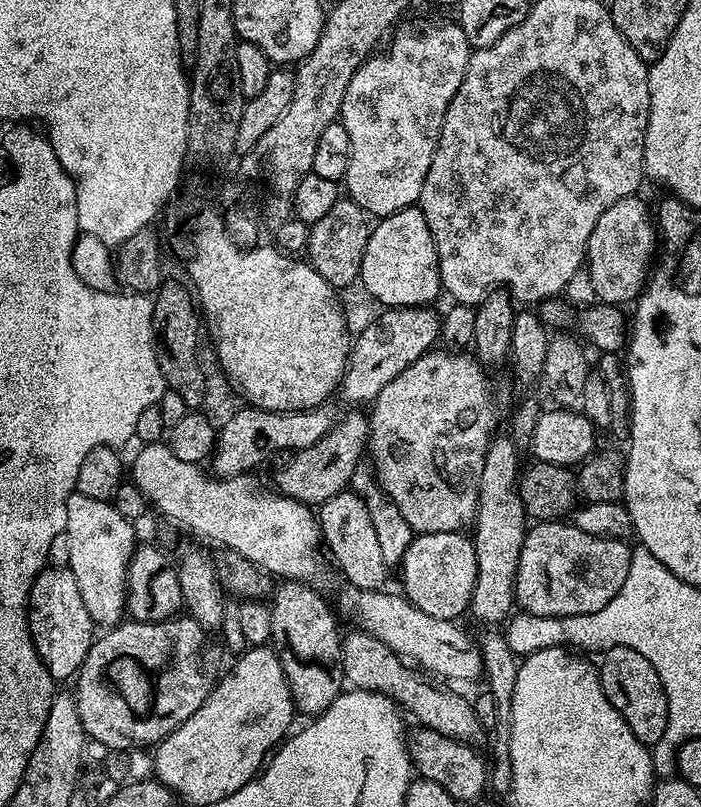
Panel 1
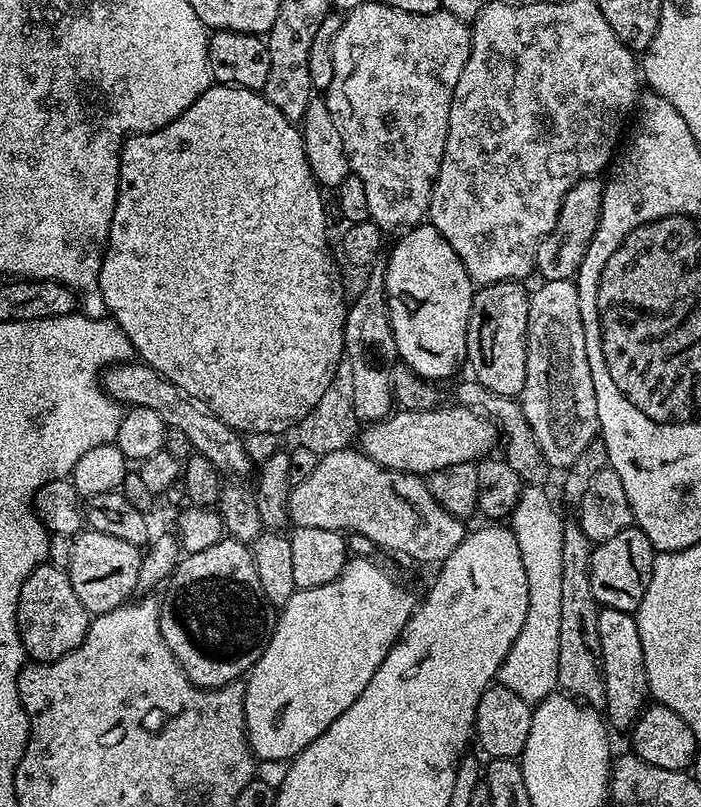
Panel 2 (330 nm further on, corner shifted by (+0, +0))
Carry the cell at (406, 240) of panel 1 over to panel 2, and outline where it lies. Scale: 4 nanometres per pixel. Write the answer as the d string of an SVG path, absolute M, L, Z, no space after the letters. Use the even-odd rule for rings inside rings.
M421 222L401 236L387 253L388 269L382 272L392 337L405 365L429 382L441 382L465 363L474 285L454 246L432 223Z

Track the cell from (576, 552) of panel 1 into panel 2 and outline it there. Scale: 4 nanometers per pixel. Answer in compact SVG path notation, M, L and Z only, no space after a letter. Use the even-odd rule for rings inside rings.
M635 526L614 534L614 538L597 543L590 558L590 586L594 590L597 604L635 613L650 586L652 563L656 557L650 538L646 538L643 530Z

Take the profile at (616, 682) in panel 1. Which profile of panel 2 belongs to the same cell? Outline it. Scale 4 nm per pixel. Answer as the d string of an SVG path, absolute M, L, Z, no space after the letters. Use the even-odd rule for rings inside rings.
M601 607L598 614L598 638L602 646L604 663L604 689L606 690L604 708L607 723L613 729L616 727L631 730L635 728L637 720L650 700L646 658L642 650L642 638L638 634L635 615L631 612Z

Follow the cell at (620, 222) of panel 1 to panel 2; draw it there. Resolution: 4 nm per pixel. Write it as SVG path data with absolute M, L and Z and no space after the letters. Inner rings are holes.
M587 176L568 191L558 216L554 230L538 246L536 272L541 281L572 280L580 271L588 253L590 242L600 225L605 181L595 176Z

